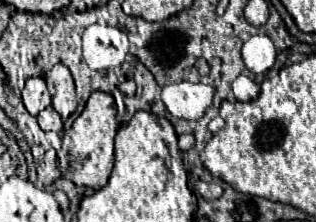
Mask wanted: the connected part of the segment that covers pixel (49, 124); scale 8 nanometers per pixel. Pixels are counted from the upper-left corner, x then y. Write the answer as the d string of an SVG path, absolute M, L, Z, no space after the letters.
M48 106L46 110L42 110L42 112L38 114L38 124L40 124L40 128L42 128L44 132L50 132L50 130L52 130L52 132L62 132L64 130L63 120L52 106Z

